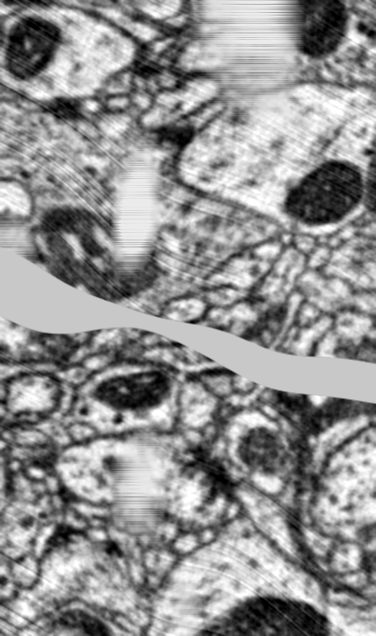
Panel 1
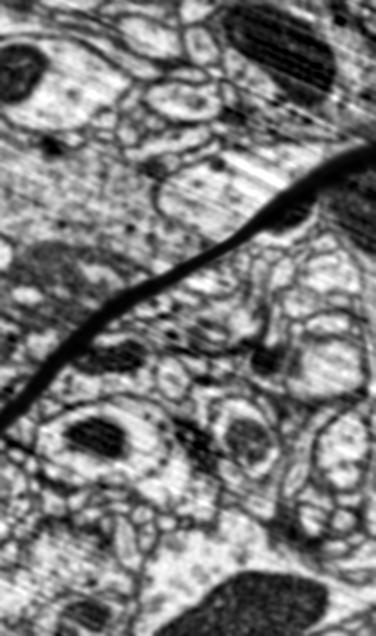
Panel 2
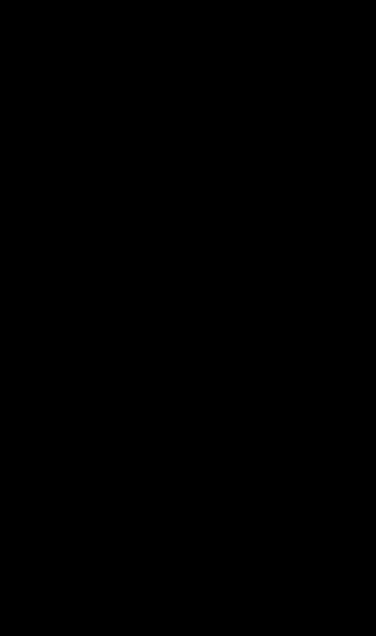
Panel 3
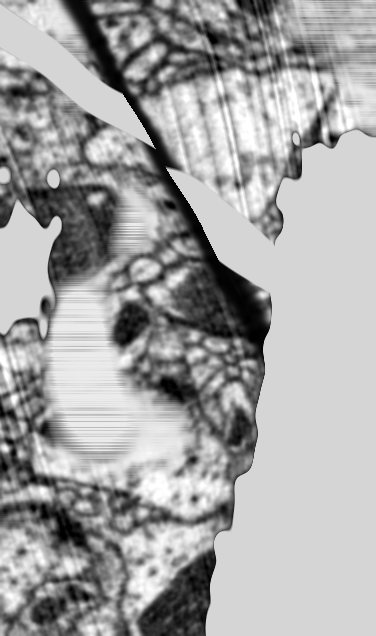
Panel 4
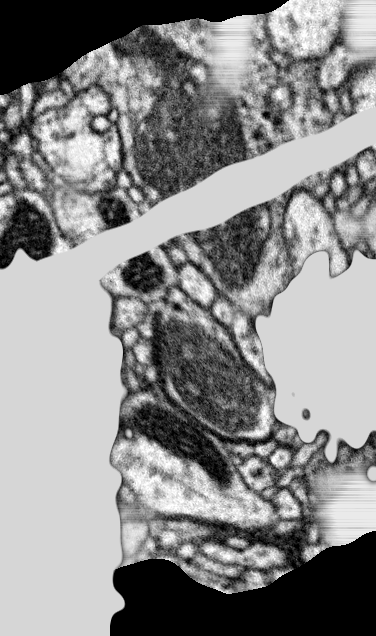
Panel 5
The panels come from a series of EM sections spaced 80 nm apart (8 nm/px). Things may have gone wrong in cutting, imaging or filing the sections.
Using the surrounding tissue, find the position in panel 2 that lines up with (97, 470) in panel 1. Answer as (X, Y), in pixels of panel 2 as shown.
(74, 443)

